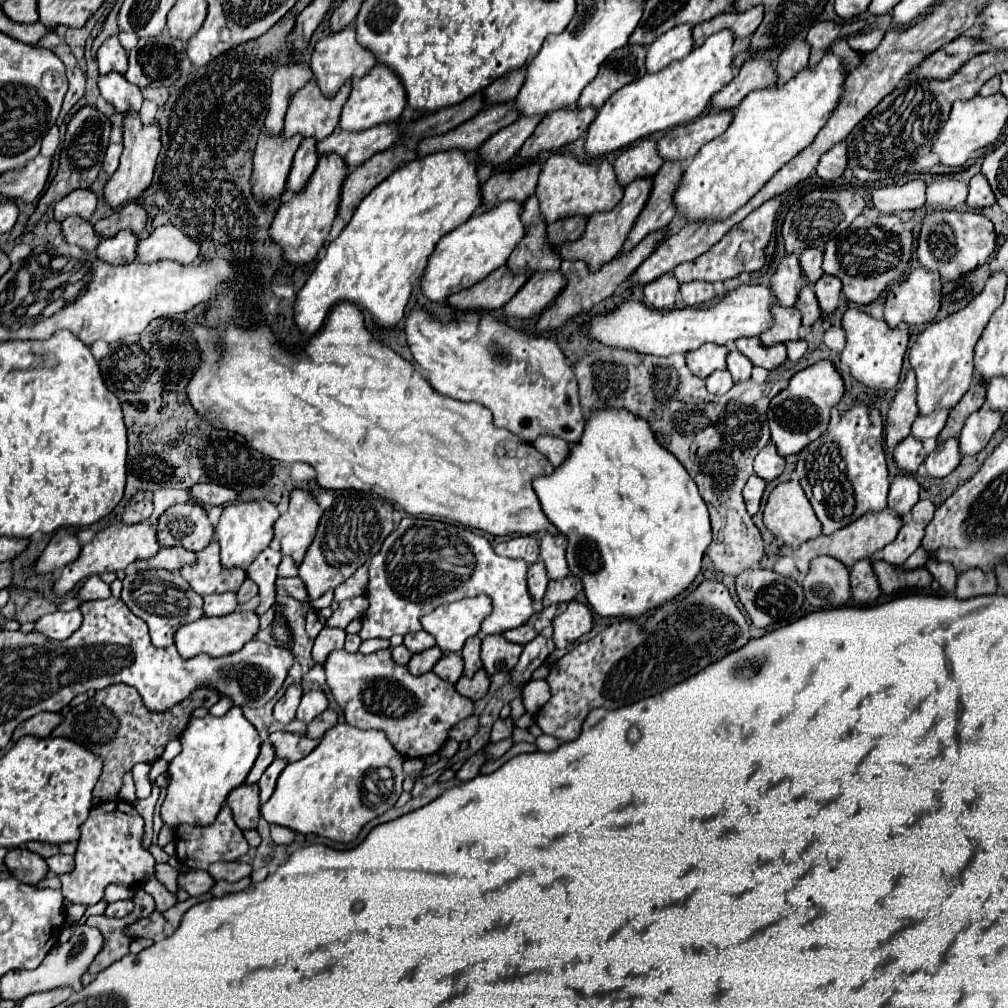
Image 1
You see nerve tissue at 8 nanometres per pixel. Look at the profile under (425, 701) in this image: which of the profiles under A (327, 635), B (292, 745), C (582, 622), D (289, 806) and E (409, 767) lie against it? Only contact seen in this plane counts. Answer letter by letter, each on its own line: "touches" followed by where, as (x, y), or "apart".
A: touches (330, 653)
B: apart
C: apart
D: touches (381, 731)
E: touches (413, 758)

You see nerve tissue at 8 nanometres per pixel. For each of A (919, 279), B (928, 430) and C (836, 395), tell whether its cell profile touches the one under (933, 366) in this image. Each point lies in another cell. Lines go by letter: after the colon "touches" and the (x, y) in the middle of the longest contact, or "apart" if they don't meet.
A: touches (928, 323)
B: touches (935, 411)
C: apart

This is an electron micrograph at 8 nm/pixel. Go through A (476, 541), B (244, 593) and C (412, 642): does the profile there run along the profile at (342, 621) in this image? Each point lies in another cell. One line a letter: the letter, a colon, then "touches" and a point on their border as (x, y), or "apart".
A: touches (368, 606)
B: apart
C: apart

